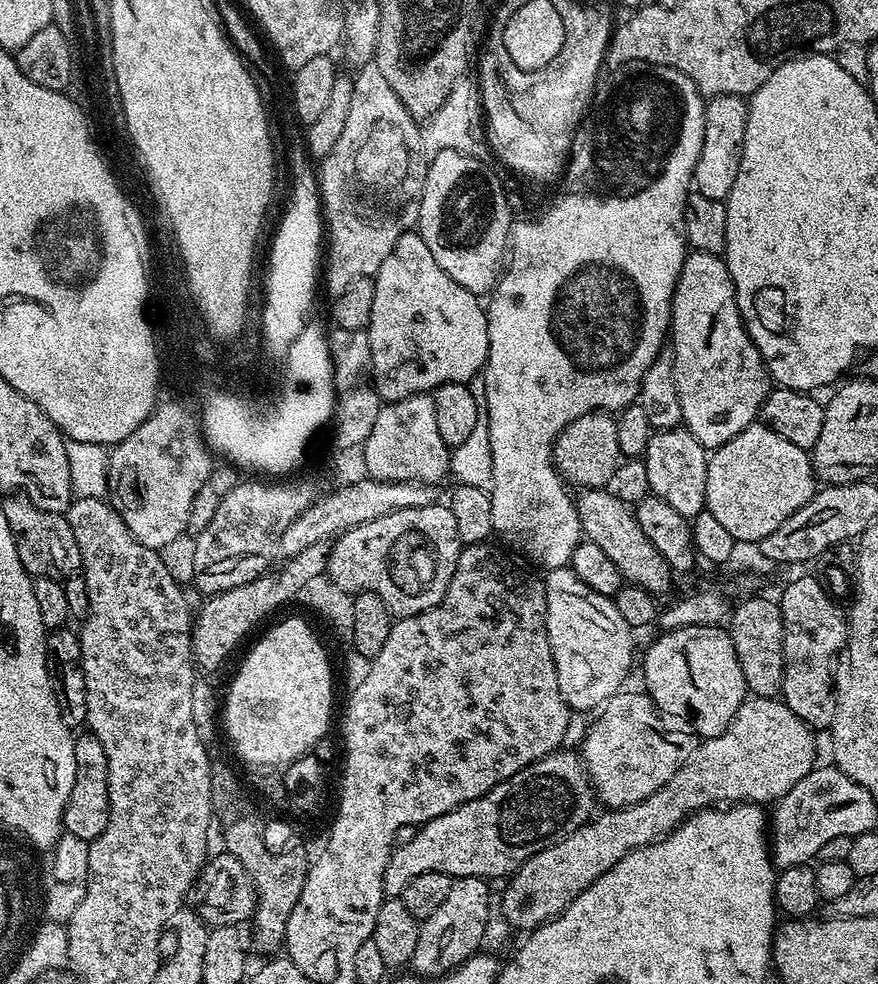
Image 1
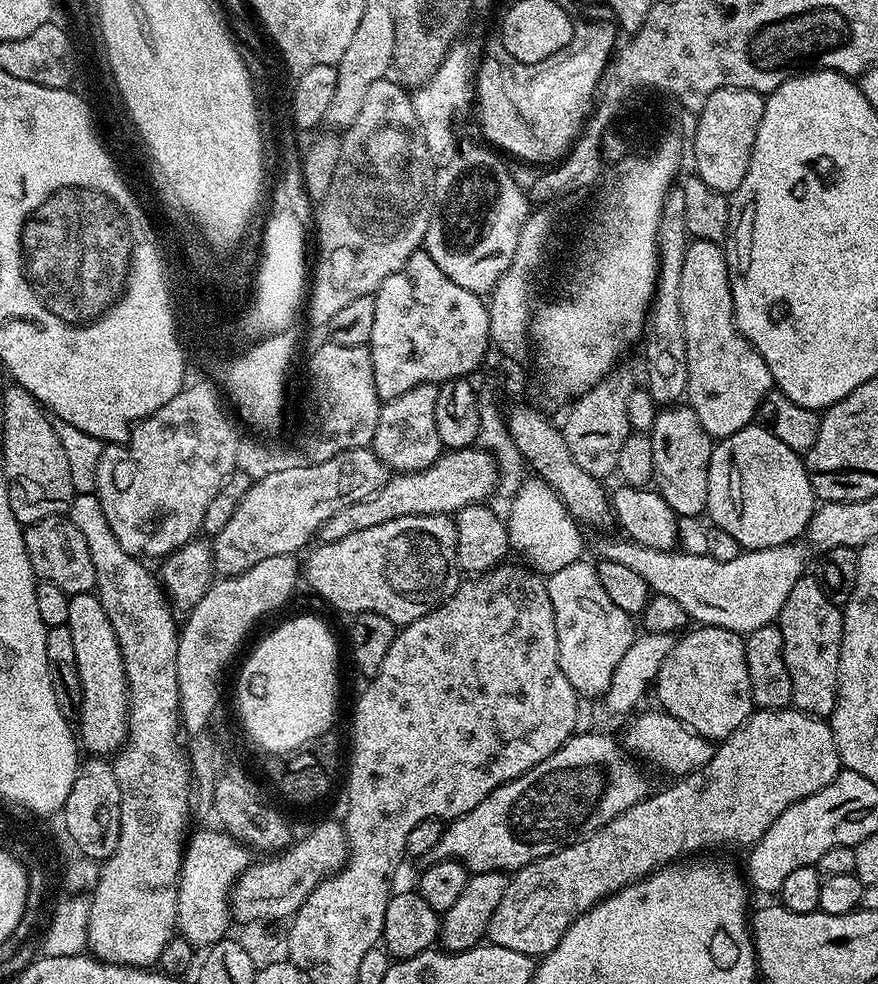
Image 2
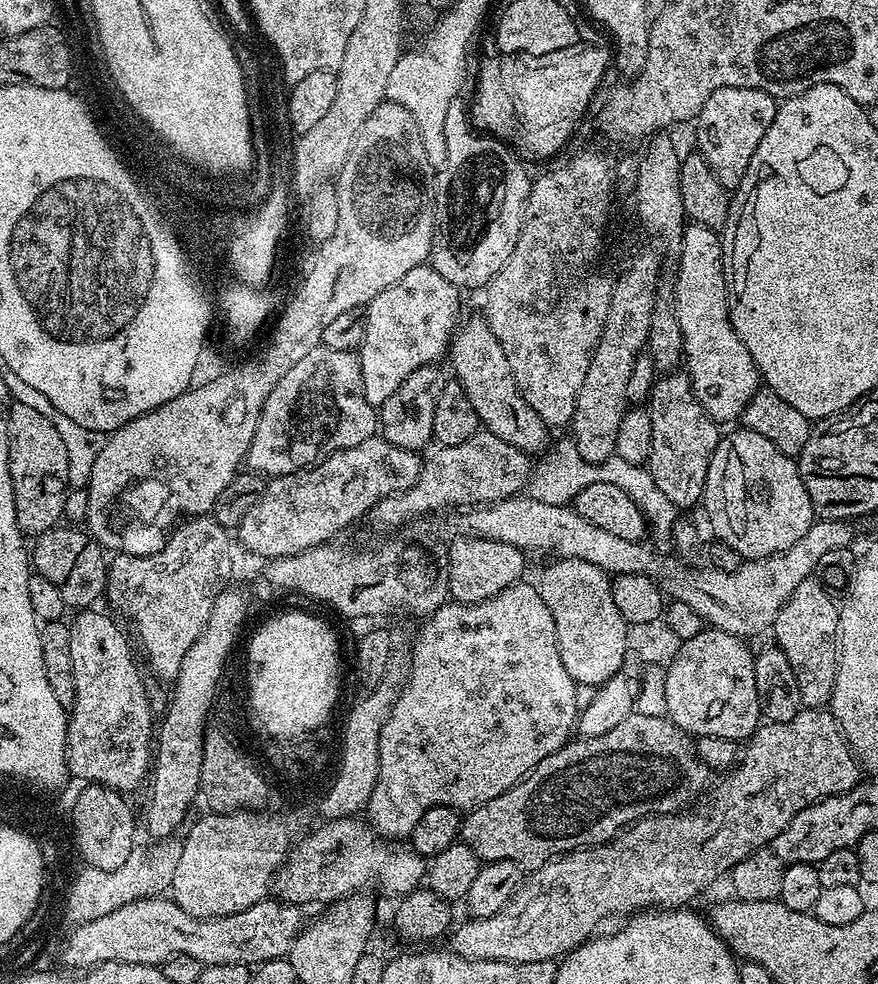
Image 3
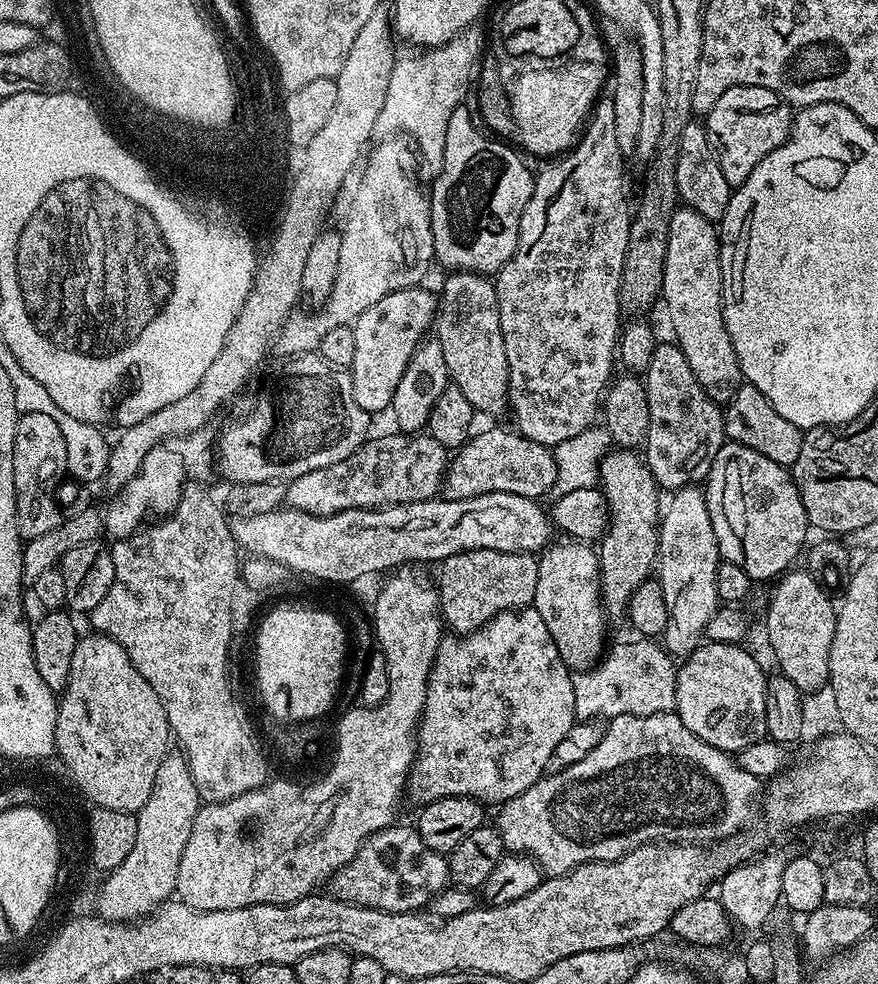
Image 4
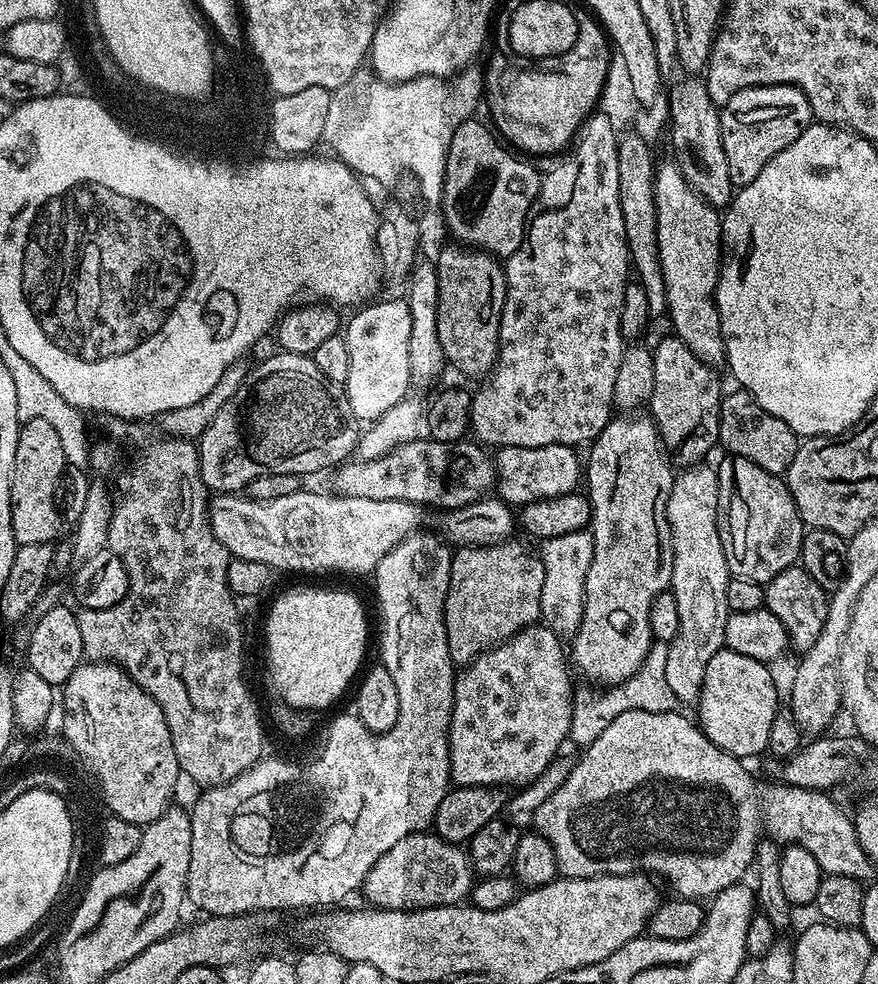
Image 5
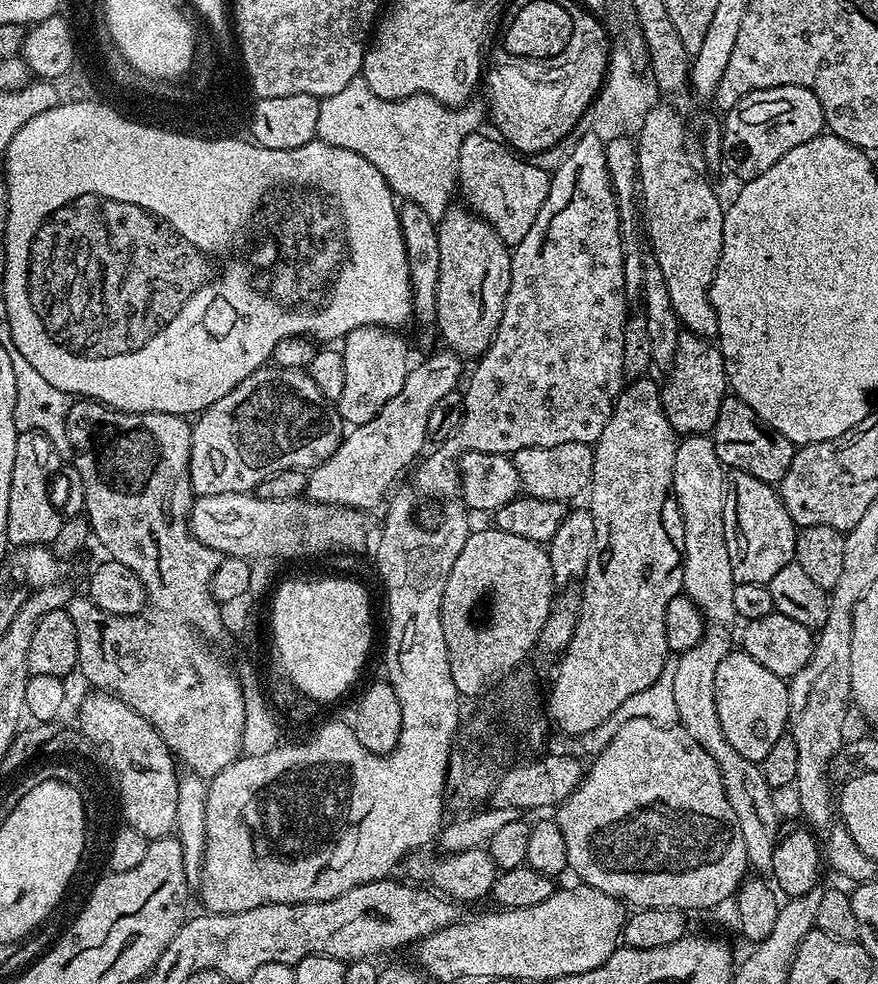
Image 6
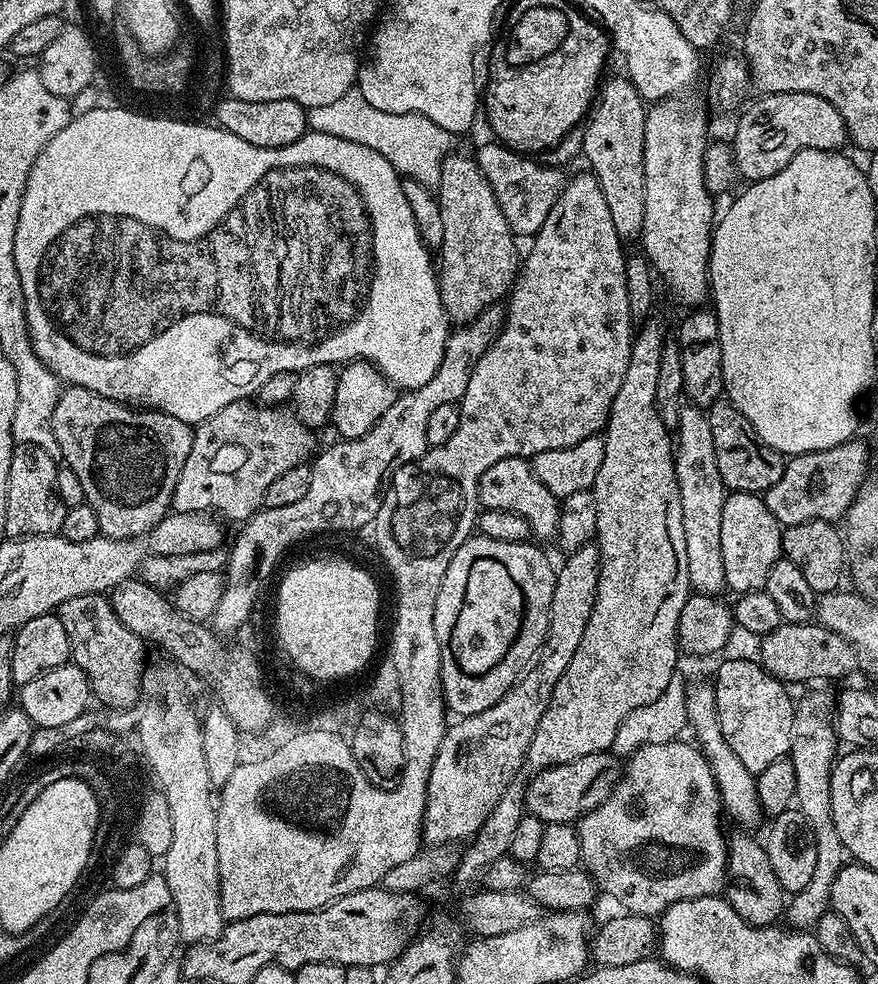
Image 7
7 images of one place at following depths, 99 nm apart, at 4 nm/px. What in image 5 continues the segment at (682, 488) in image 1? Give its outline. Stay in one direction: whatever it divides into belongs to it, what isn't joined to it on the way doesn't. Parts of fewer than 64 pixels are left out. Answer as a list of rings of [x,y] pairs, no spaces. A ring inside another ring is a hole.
[[[675,334],[657,339],[652,348],[654,358],[654,390],[650,401],[650,415],[656,421],[660,441],[671,459],[680,466],[695,466],[705,459],[704,455],[717,447],[720,439],[720,380],[715,376],[713,365],[703,364]]]

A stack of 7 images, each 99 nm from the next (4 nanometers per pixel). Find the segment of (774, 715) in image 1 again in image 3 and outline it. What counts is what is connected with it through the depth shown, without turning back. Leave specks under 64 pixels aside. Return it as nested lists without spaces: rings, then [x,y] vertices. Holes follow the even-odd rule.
[[[804,708],[794,718],[790,718],[790,722],[782,722],[781,724],[761,723],[760,727],[756,729],[756,733],[748,737],[746,747],[748,747],[748,753],[745,756],[743,753],[739,763],[727,773],[727,776],[729,775],[728,781],[720,788],[720,797],[717,798],[716,804],[721,808],[721,812],[717,820],[707,820],[704,816],[688,816],[689,814],[646,816],[644,819],[636,821],[635,824],[629,824],[620,835],[615,836],[612,840],[607,840],[604,844],[594,844],[591,848],[578,848],[574,852],[566,852],[563,856],[558,856],[548,864],[542,865],[541,868],[529,871],[521,879],[520,889],[508,899],[506,906],[502,906],[502,910],[498,914],[468,918],[468,921],[460,929],[457,927],[450,936],[450,941],[452,940],[451,951],[462,958],[470,958],[471,960],[497,960],[498,962],[514,962],[515,964],[556,960],[567,956],[579,944],[585,944],[588,940],[591,940],[593,936],[597,935],[599,928],[596,927],[603,920],[610,919],[611,916],[628,918],[645,910],[667,910],[691,905],[691,900],[699,892],[706,891],[723,872],[724,875],[731,873],[733,866],[742,862],[742,858],[746,858],[752,852],[757,852],[763,844],[769,844],[782,830],[786,830],[786,826],[799,812],[806,810],[811,804],[817,804],[819,800],[824,800],[828,796],[841,796],[843,792],[848,792],[856,787],[862,780],[862,776],[860,776],[861,765],[858,763],[856,753],[852,751],[848,741],[844,739],[844,734],[840,731],[840,726],[833,718],[831,711],[824,708]]]

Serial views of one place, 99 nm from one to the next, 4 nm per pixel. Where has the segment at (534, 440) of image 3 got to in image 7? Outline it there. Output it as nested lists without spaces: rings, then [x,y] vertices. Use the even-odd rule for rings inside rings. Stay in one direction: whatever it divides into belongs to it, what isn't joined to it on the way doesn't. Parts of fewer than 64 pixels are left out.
[[[449,154],[445,158],[440,175],[438,199],[442,210],[442,242],[438,245],[438,279],[442,306],[449,321],[459,326],[470,323],[478,318],[478,314],[482,314],[482,310],[492,304],[500,304],[509,295],[512,285],[518,279],[522,256],[516,253],[517,237],[506,222],[506,214],[502,214],[502,206],[498,206],[498,198],[494,198],[494,190],[484,177],[484,171],[471,155],[456,155]]]

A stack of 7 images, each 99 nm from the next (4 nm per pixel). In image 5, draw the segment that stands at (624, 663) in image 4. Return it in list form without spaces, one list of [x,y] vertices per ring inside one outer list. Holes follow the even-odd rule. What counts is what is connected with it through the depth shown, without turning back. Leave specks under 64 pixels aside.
[[[655,641],[650,651],[648,651],[644,664],[630,679],[615,685],[613,689],[590,689],[596,692],[590,690],[580,691],[579,689],[573,697],[571,735],[591,740],[609,725],[613,717],[630,709],[648,710],[651,713],[675,711],[678,705],[674,698],[674,692],[670,690],[670,686],[667,685],[666,681],[667,653],[668,644],[665,641]]]

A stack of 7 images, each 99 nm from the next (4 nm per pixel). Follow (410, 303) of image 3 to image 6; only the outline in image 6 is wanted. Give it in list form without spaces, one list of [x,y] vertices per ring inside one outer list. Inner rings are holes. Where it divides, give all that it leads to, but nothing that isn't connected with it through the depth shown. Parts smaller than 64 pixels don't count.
[[[367,324],[354,330],[342,341],[342,351],[346,362],[346,383],[342,398],[338,402],[341,421],[345,425],[355,426],[370,422],[402,390],[410,371],[408,348],[404,340],[393,329]]]

